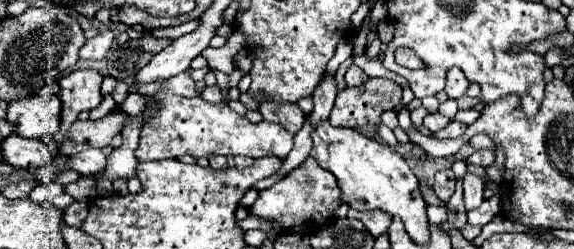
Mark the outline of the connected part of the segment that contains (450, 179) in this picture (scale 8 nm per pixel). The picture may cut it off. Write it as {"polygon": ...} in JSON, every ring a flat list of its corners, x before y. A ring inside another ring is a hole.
{"polygon":[[440,170,440,172,436,172,436,176,434,176,434,192,436,192,436,196,446,204,448,200,450,200,450,196,454,194,454,182,456,182,456,176,454,176,454,172,452,170]]}

